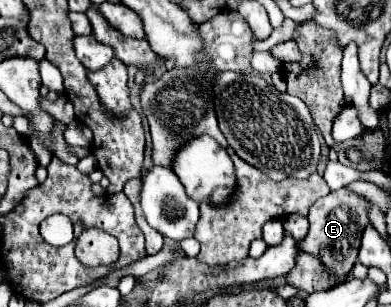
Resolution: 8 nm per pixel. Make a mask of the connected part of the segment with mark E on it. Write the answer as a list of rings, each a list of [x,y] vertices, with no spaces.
[[[347,187],[331,191],[329,195],[315,201],[309,209],[309,233],[305,241],[299,241],[299,249],[309,255],[317,255],[325,265],[329,265],[329,269],[333,269],[333,273],[345,277],[357,261],[361,235],[369,223],[369,201],[365,197]]]

